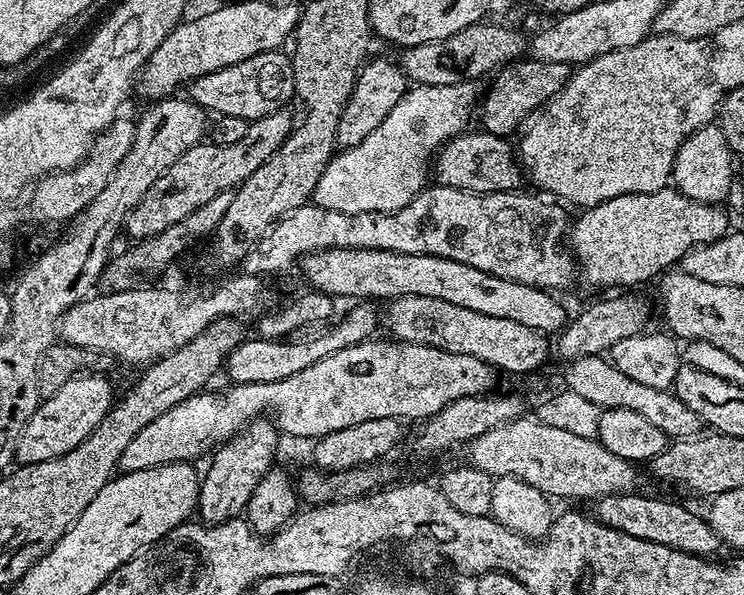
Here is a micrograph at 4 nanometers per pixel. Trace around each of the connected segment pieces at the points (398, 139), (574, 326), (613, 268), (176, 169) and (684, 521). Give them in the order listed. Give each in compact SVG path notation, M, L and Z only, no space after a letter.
M462 81L456 85L424 85L417 84L409 87L403 98L398 102L398 106L394 106L394 110L390 110L390 114L386 114L386 118L382 118L382 126L378 126L371 132L363 142L358 142L358 146L353 148L345 148L337 151L332 157L332 161L326 166L326 170L322 174L322 178L318 178L318 186L312 191L311 203L317 204L320 208L326 210L338 210L342 214L366 214L367 212L397 212L402 210L402 206L406 206L410 201L423 192L430 180L430 165L433 163L434 157L439 152L440 147L448 140L453 140L455 136L459 136L461 132L469 127L468 119L473 119L474 113L478 108L478 92L476 96L477 85L473 81Z
M635 292L614 294L612 298L604 298L586 307L577 317L576 315L566 324L554 344L561 361L576 360L580 356L603 355L611 351L614 342L622 338L641 335L645 331L645 324L650 308L644 297Z
M669 186L646 194L622 194L593 208L583 209L579 213L580 217L572 224L572 244L570 243L570 252L582 273L582 280L596 288L628 290L633 287L631 284L644 284L652 279L655 281L661 274L679 265L691 248L728 235L728 216L721 205L703 204L685 196L683 191L676 189L675 192L674 188Z
M282 107L277 112L261 114L257 120L249 123L246 135L234 142L234 146L201 142L186 150L180 155L178 162L174 162L174 166L170 166L170 170L166 170L166 174L162 174L158 182L154 182L154 186L146 190L142 202L134 206L126 221L126 232L133 236L134 241L143 242L159 235L166 227L182 221L200 206L205 206L216 194L227 188L239 188L242 181L250 178L250 174L254 174L254 170L262 166L262 162L270 159L274 150L278 150L278 146L282 146L282 142L286 142L286 138L292 133L294 116L292 120L288 111L287 107Z
M619 492L613 496L602 496L595 501L595 519L610 526L613 530L622 530L639 540L670 546L682 550L691 556L715 557L722 548L720 535L709 526L707 519L696 512L691 512L684 504L675 504L672 500L659 500L656 496L636 496L632 492Z

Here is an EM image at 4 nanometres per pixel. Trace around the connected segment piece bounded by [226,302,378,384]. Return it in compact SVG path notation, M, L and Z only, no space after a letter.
M356 302L353 303L351 306L353 308L345 314L344 321L342 321L341 324L333 323L331 326L328 326L333 326L333 328L325 327L323 330L320 330L325 330L325 332L318 333L317 336L313 338L313 340L304 341L300 340L301 338L285 338L283 340L261 340L259 338L244 339L244 341L241 342L241 344L239 344L239 346L237 346L237 348L235 348L235 350L232 351L230 355L228 355L228 359L226 361L226 373L228 372L228 376L230 378L229 381L231 381L232 384L265 384L266 382L278 382L279 380L285 380L286 378L290 378L290 374L298 374L298 370L306 370L306 366L314 366L314 362L322 362L322 358L326 358L327 356L329 356L330 354L334 354L338 350L346 350L350 346L354 346L355 344L361 344L363 340L369 339L369 337L371 337L373 333L375 333L372 331L375 330L376 324L378 328L378 308L377 305L372 302Z

